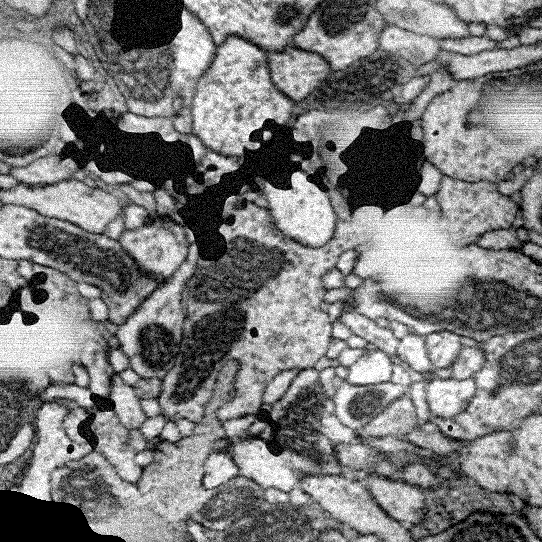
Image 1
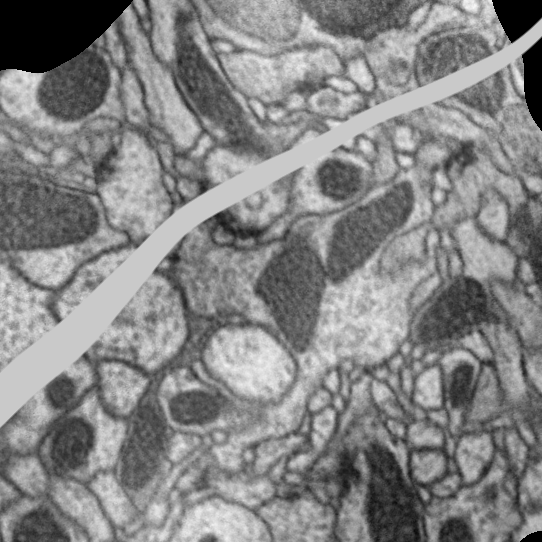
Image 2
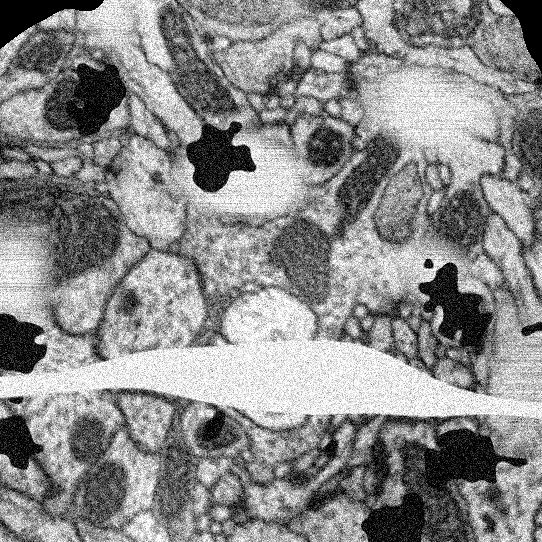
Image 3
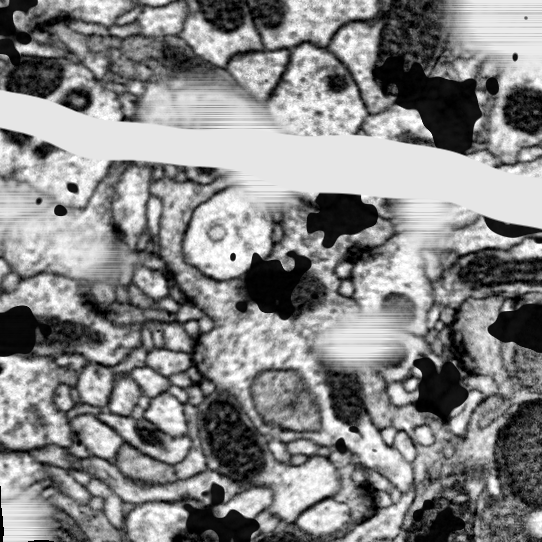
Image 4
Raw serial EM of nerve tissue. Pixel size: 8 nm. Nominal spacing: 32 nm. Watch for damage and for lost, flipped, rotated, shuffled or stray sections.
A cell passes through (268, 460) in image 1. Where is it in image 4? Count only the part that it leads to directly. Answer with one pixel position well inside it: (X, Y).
(226, 438)

